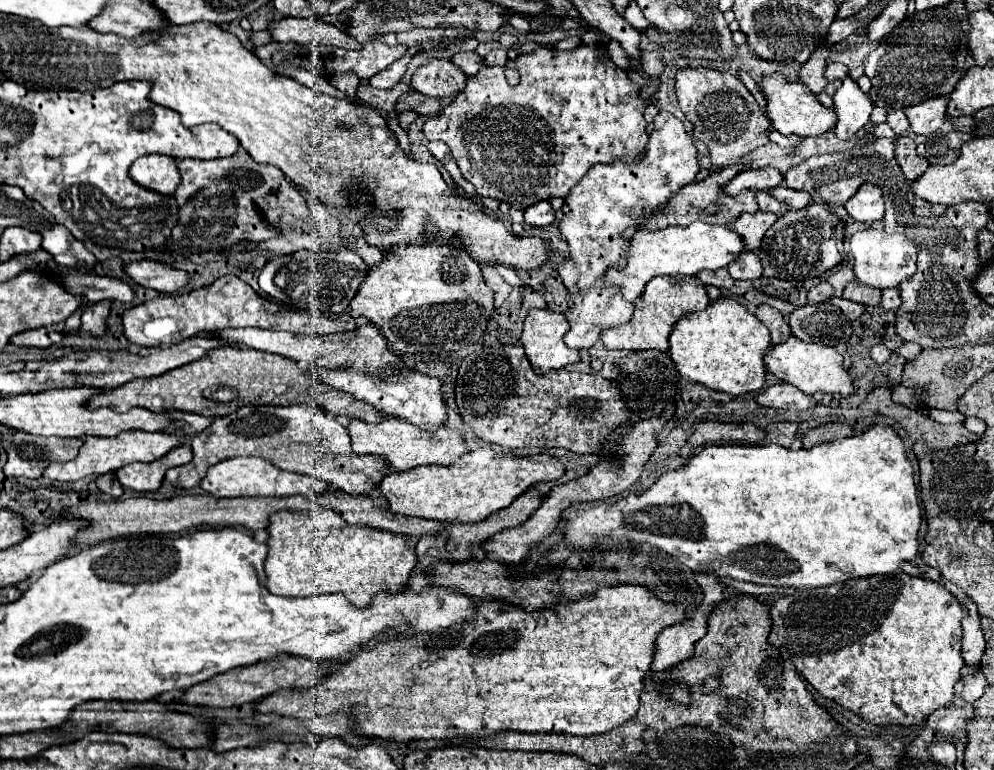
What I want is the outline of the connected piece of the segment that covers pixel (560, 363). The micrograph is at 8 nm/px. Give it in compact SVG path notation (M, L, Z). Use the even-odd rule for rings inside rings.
M531 309L527 313L519 343L523 345L527 359L531 361L531 367L537 375L543 375L543 373L553 371L553 369L563 369L565 365L581 361L581 351L569 349L563 341L567 331L569 331L569 321L565 319L563 313L553 313L553 311L543 311L543 309Z

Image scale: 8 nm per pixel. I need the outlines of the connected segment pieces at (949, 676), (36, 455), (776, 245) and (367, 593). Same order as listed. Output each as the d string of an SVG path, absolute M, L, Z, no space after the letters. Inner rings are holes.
M905 573L897 575L875 575L875 577L865 577L863 581L851 579L843 585L831 585L831 587L821 587L821 589L801 589L795 591L789 597L781 597L773 603L769 609L771 615L771 633L769 641L779 649L781 657L791 657L795 669L805 677L805 681L819 691L823 697L839 703L843 709L859 715L863 721L873 723L873 725L915 725L923 723L935 709L947 707L955 699L955 683L961 679L961 669L965 667L965 661L961 657L961 639L963 639L963 629L961 629L961 619L967 615L967 611L957 603L957 599L941 585L931 579L921 579L921 577L911 577Z
M9 431L1 443L9 457L3 469L7 477L39 479L49 463L75 459L83 439L55 439Z
M813 201L805 209L791 209L777 219L777 223L763 237L759 257L763 261L763 275L783 279L799 287L809 279L823 277L829 269L841 263L841 253L835 245L835 225L839 217L829 211L827 203Z
M319 507L315 511L279 511L279 513L275 513L271 517L271 523L269 523L267 545L269 545L269 555L267 555L267 561L265 561L265 571L267 571L267 587L269 587L271 593L279 593L279 595L287 595L287 597L309 597L309 595L323 595L323 593L341 591L359 609L367 607L367 603L371 603L371 599L375 597L377 591L371 591L371 587L391 589L391 593L395 593L397 589L405 587L405 583L409 581L413 567L415 567L415 553L407 547L407 537L395 535L395 533L389 533L389 531L383 531L383 529L375 529L375 527L369 527L369 525L349 525L349 523L345 523L345 519L341 519L341 515L337 511L325 507Z

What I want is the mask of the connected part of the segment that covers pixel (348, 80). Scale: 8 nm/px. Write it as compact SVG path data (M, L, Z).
M343 73L343 75L335 75L335 79L329 79L333 87L337 87L339 91L345 91L347 95L355 95L357 87L359 87L359 77L355 73Z

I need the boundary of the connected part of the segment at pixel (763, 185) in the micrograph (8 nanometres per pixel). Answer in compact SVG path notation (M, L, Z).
M773 167L747 169L741 171L729 185L725 185L727 195L737 195L743 189L773 189L783 181L783 175Z

